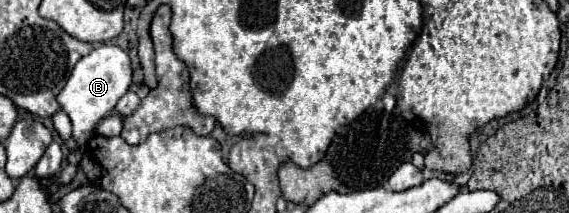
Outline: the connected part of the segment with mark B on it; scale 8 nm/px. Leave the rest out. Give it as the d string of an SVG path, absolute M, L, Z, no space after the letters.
M103 43L77 61L63 91L57 95L57 101L63 107L63 111L69 115L73 123L73 139L79 145L85 145L95 135L97 123L103 117L107 117L115 109L117 101L127 93L131 85L131 75L133 75L131 59L127 51L123 51L117 45Z

